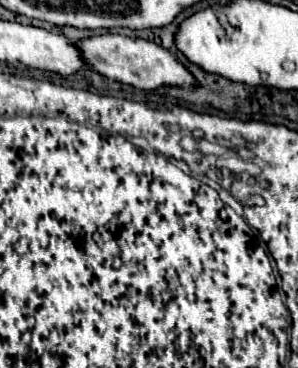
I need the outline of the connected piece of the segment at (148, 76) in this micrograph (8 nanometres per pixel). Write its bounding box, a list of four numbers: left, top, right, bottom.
[76,35,192,91]

